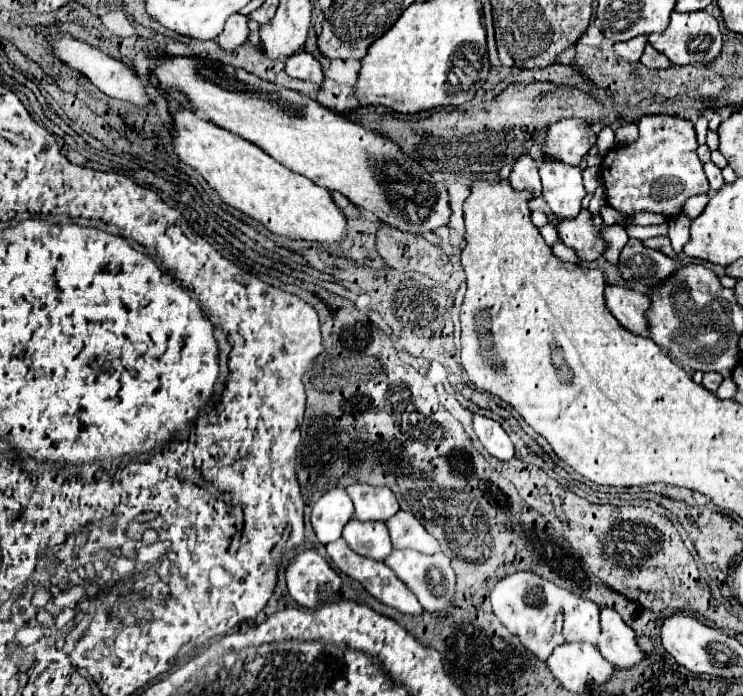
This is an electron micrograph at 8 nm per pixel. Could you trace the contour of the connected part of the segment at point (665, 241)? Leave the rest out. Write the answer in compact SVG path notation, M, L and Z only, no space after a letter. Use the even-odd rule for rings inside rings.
M653 237L653 239L647 239L647 241L645 241L645 245L647 245L647 247L657 249L657 251L661 251L661 253L665 253L665 255L669 255L669 257L671 257L671 259L675 259L675 261L679 261L679 259L677 259L677 253L675 253L675 251L673 251L673 247L671 247L669 237Z

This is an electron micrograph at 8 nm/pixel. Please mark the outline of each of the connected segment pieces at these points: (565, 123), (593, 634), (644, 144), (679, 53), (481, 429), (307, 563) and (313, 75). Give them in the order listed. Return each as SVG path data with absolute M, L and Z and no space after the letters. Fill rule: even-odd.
M569 117L549 125L543 153L545 157L553 157L569 165L579 165L593 145L595 133L591 125L581 119Z
M519 571L501 579L491 593L491 605L497 619L541 661L547 661L561 643L587 641L597 645L601 635L599 607L593 601L585 601L531 571Z
M645 115L637 123L639 137L631 145L617 145L603 157L609 177L601 177L607 203L621 213L653 211L667 219L677 217L689 197L709 193L703 161L697 157L697 137L691 121L673 115Z
M673 11L671 15L671 21L667 25L667 29L663 33L653 33L647 37L649 43L663 55L669 57L669 61L673 65L689 65L689 63L707 63L711 59L715 59L721 51L721 31L719 31L719 23L717 19L713 19L707 11L693 11L693 13L677 13ZM697 35L703 35L705 43L709 45L703 45L695 51L689 49L689 41Z
M475 415L473 417L473 427L475 433L479 437L479 441L483 443L483 447L497 459L501 461L509 461L515 453L513 453L513 443L509 439L509 435L505 433L505 429L501 427L499 421L491 419L491 417L483 417L483 415Z
M303 551L287 565L287 587L289 595L307 609L313 609L321 603L319 593L323 585L331 585L333 593L339 593L343 587L341 577L331 569L327 559L317 551Z
M301 49L297 55L291 55L285 61L285 65L287 65L285 71L295 79L305 79L315 85L321 85L321 81L323 81L321 63L313 57L313 53L307 53L305 49Z

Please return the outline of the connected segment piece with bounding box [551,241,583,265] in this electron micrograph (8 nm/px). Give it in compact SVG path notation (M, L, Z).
M557 241L553 247L553 253L561 259L561 261L567 261L567 263L575 263L575 265L581 265L583 263L583 259L579 259L577 257L577 253L573 251L573 249L569 249L566 245L563 245L561 241Z

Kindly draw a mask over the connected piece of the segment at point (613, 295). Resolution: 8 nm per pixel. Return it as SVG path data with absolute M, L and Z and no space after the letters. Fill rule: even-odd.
M605 285L605 305L619 319L619 323L631 333L645 335L647 321L645 309L649 307L649 297L619 285Z

